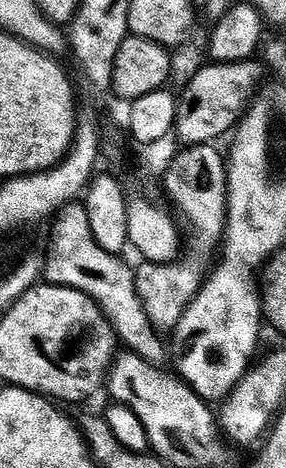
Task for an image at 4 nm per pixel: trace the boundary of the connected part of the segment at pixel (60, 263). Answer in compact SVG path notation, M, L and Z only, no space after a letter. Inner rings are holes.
M72 204L63 207L54 223L53 241L45 258L46 281L53 286L71 286L89 295L103 310L103 315L111 323L111 329L115 331L118 341L127 348L137 347L139 354L151 360L159 350L155 341L161 338L161 334L156 330L155 323L139 298L132 267L127 267L123 260L120 255L105 252L105 248L97 244L93 228L89 228L86 205ZM138 342L143 343L137 346Z

